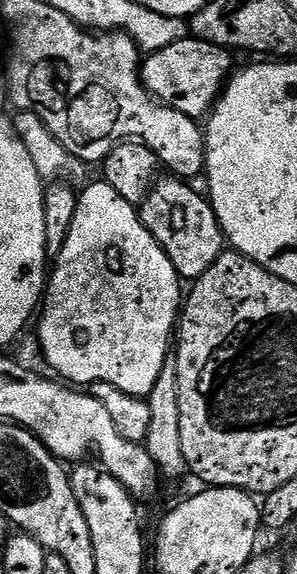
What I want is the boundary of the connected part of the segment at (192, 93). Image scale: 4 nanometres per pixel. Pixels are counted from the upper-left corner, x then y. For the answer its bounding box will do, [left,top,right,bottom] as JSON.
[141,35,234,119]

